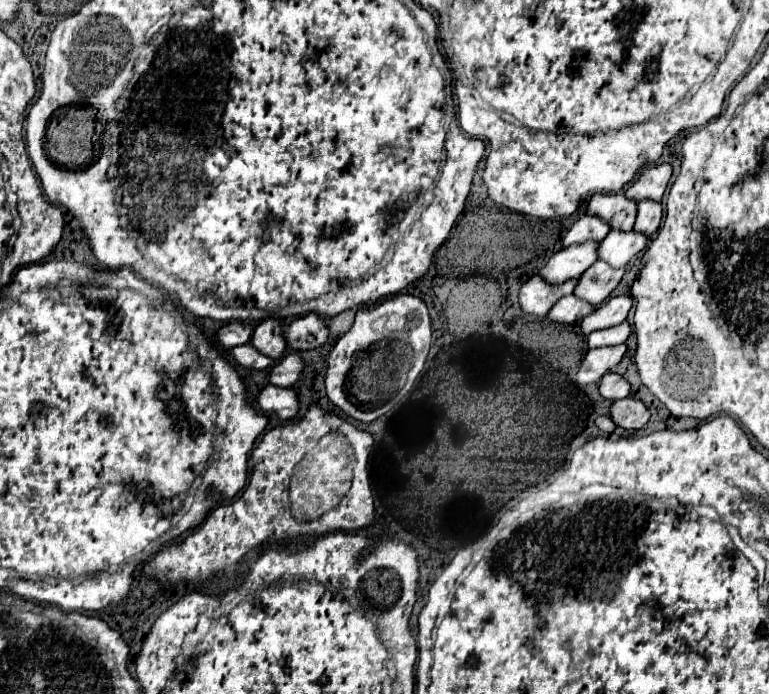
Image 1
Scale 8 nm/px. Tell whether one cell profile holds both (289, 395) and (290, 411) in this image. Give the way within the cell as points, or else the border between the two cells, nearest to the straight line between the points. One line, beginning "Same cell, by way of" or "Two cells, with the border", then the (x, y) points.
Same cell, by way of (293, 410)

